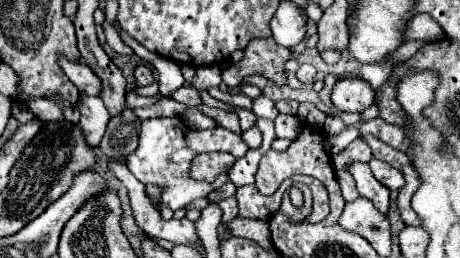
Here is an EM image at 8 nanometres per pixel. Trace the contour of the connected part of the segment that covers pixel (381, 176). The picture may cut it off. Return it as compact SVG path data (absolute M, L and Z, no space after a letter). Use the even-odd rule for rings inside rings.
M373 158L373 160L369 162L369 166L371 166L371 170L373 170L373 176L375 176L383 186L387 186L389 190L399 190L399 188L405 184L403 174L401 174L397 168L389 166L387 162Z

